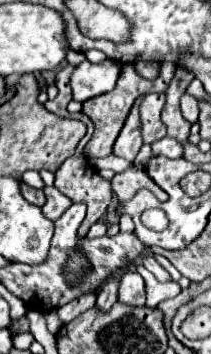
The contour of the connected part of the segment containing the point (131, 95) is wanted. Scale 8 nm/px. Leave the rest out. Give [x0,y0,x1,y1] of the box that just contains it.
[83,63,177,157]

